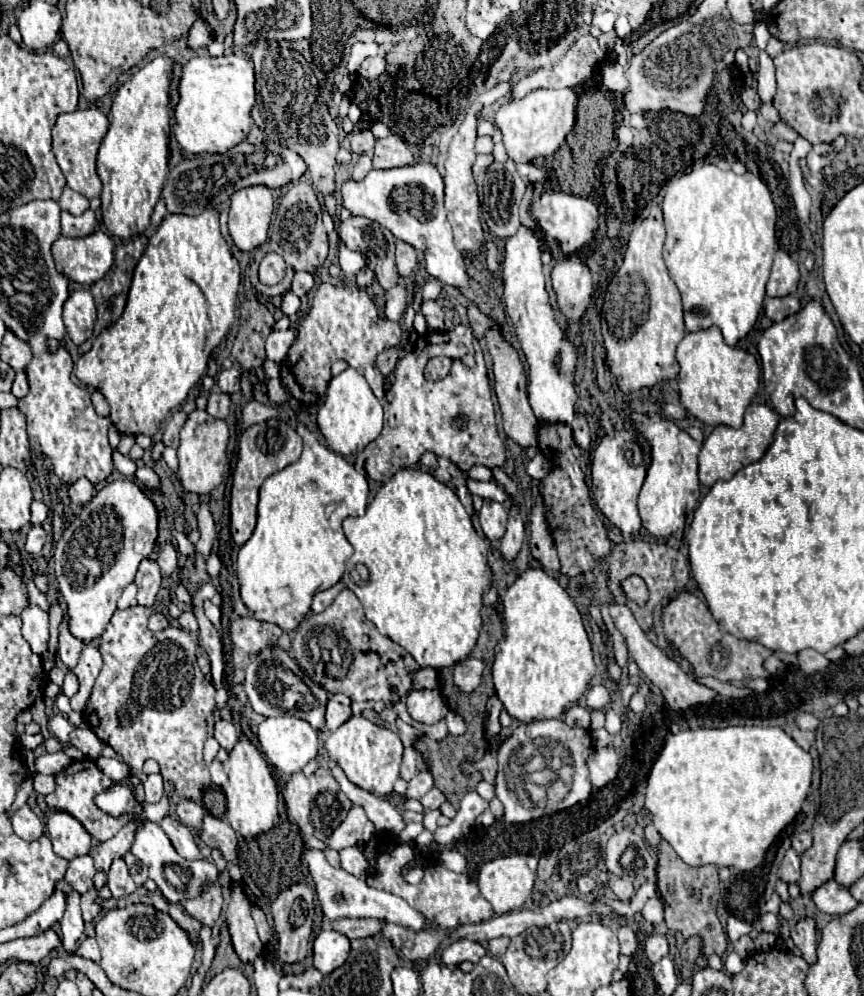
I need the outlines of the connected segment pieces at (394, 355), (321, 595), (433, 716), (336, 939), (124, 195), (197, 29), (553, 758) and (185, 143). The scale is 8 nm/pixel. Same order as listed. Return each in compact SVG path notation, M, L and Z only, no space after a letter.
M393 346L393 348L387 348L385 352L381 352L379 356L377 356L377 368L385 374L385 376L389 376L393 370L395 370L395 364L397 364L397 360L399 360L399 356L401 356L401 346Z
M339 582L339 584L335 584L335 586L329 588L329 590L317 592L317 594L313 596L313 606L311 606L311 610L313 610L313 612L323 612L323 610L335 600L335 596L337 596L343 588L345 588L343 582Z
M413 690L407 698L407 710L413 720L423 724L437 724L449 712L439 690Z
M325 928L313 944L313 964L321 974L331 974L335 968L345 964L349 954L349 938L341 932Z
M155 58L137 70L117 92L111 108L111 128L97 154L97 174L103 182L101 212L107 232L117 240L145 234L153 208L167 178L169 80L173 60Z
M199 18L199 20L191 26L191 30L189 30L189 48L195 50L195 48L199 48L199 46L207 46L211 40L213 40L213 36L211 36L209 24Z
M539 720L515 730L499 746L499 770L495 780L495 796L505 808L505 822L529 822L541 816L571 808L577 802L583 802L591 794L591 782L587 772L587 758L593 752L593 740L589 730L567 726L563 720Z
M193 56L185 66L179 80L179 102L173 108L175 126L173 134L187 154L215 154L227 152L245 140L251 130L251 108L255 104L255 76L253 64L239 56Z

